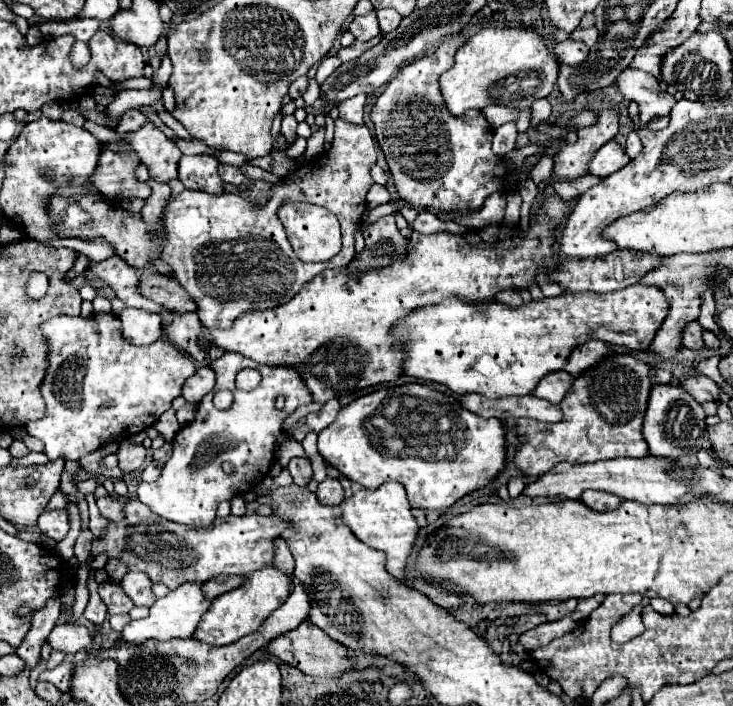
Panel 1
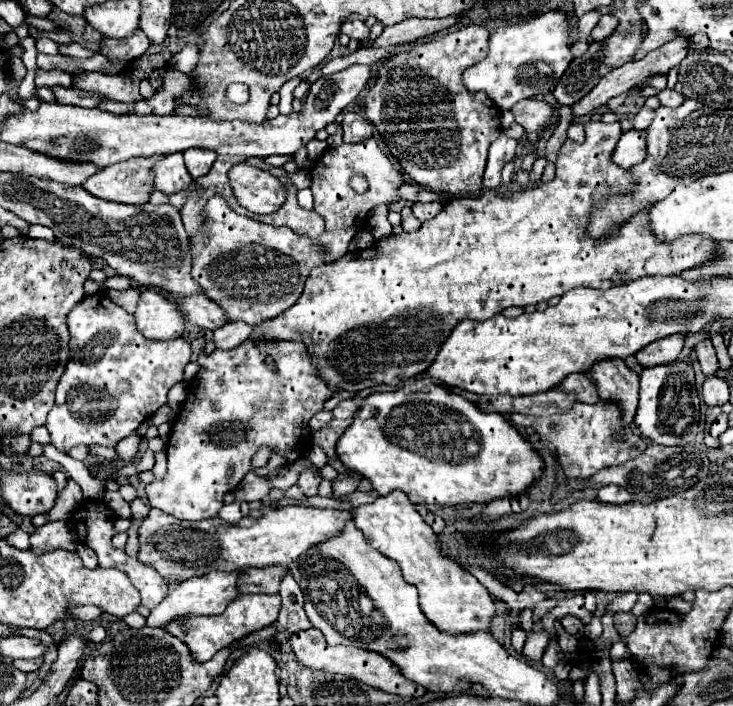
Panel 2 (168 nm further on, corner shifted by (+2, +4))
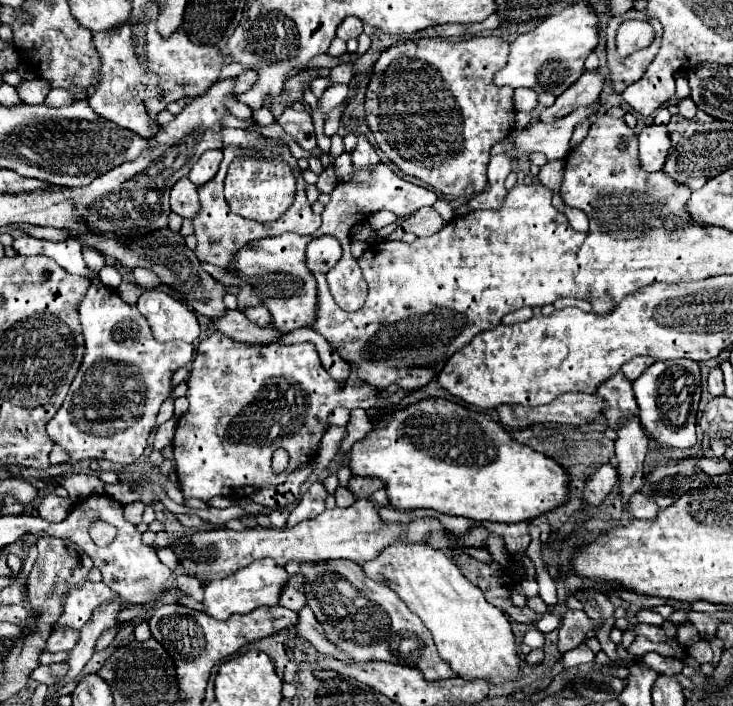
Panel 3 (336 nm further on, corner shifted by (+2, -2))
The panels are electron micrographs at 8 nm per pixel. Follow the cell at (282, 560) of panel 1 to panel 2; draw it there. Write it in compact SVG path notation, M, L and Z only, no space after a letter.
M287 569L287 573L281 579L281 587L279 587L279 595L283 599L281 611L279 611L279 619L277 623L287 629L289 633L295 631L305 631L311 627L305 611L303 611L303 593L299 589L299 585L295 583L291 571Z

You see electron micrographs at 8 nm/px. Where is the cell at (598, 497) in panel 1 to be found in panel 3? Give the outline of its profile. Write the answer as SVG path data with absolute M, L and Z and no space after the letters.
M637 493L631 499L629 509L631 509L633 517L637 517L637 519L657 519L657 513L659 513L657 503L649 495L645 495L645 493Z

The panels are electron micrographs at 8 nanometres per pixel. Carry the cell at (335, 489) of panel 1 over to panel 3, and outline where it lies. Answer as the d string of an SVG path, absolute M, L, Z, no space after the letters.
M353 477L349 481L349 491L355 495L355 497L371 497L377 489L383 489L385 487L385 481L381 479L375 479L375 477Z

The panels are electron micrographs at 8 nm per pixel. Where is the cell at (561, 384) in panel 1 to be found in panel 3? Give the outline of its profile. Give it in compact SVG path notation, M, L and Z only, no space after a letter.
M617 373L609 381L605 381L605 385L597 389L597 395L603 397L609 405L605 417L611 429L617 429L629 417L639 417L639 407L631 389L631 381L623 373Z

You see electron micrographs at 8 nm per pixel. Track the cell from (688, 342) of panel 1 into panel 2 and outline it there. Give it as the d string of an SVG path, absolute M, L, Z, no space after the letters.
M709 339L701 341L695 345L695 353L697 353L697 359L699 359L699 365L703 369L703 373L709 377L709 375L715 375L717 371L717 357L715 357L715 349L711 345Z

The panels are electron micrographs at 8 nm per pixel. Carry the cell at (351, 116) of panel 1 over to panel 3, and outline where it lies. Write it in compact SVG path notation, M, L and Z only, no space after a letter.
M359 135L359 143L357 149L353 151L353 167L355 169L373 169L375 165L379 165L381 159L375 153L373 145L367 141L365 135Z

